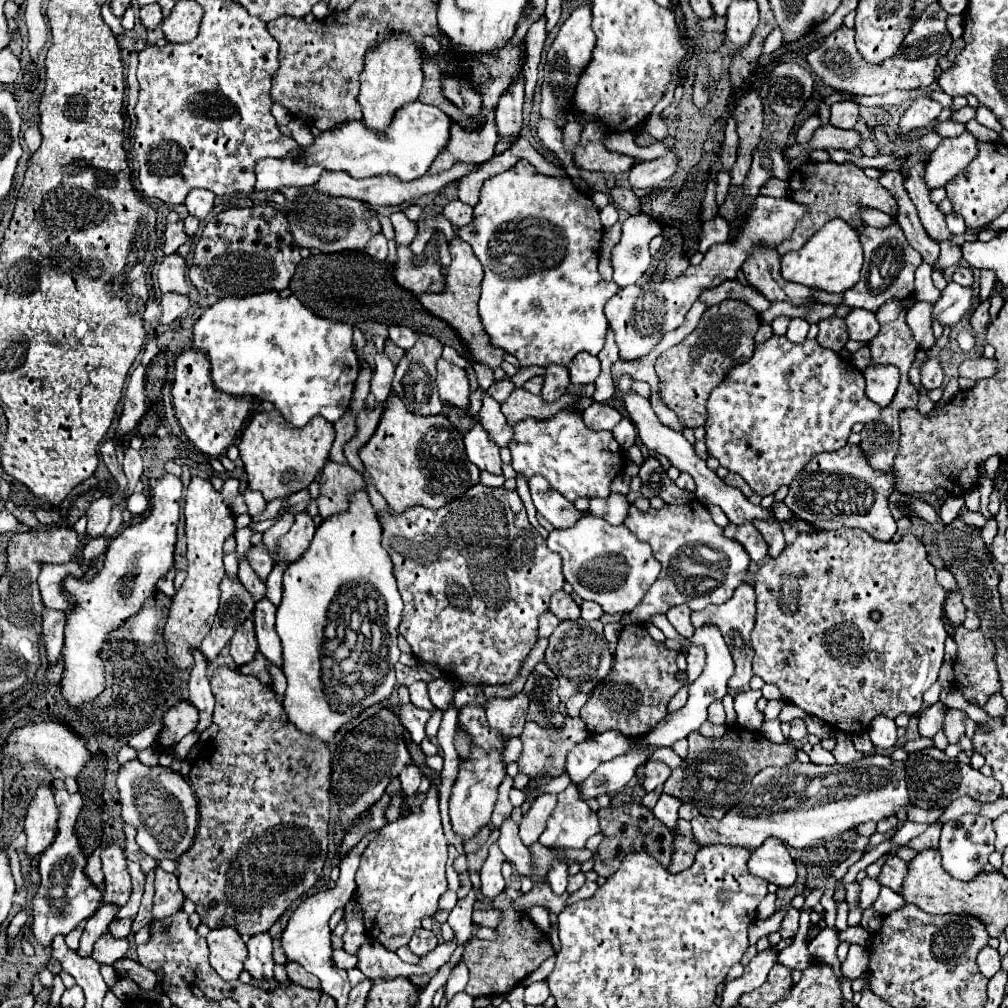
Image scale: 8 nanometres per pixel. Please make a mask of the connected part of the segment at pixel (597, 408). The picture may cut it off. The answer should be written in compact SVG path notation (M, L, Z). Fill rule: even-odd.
M594 402L592 406L588 406L584 410L582 420L584 420L586 428L590 428L590 430L612 430L622 420L622 414L608 404Z

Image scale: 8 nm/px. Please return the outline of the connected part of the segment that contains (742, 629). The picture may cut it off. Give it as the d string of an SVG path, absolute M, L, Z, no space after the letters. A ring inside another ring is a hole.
M744 582L744 584L740 584L740 588L736 588L734 596L728 602L724 602L720 606L714 606L712 604L712 606L700 610L700 612L692 612L692 616L690 616L694 628L700 628L706 622L712 622L712 624L716 624L720 628L720 632L722 632L728 648L730 648L730 654L734 658L734 674L728 680L728 688L732 688L732 690L744 688L750 682L750 678L754 676L752 674L752 658L754 658L754 652L752 652L752 646L750 646L750 632L754 628L754 614L756 614L754 588Z

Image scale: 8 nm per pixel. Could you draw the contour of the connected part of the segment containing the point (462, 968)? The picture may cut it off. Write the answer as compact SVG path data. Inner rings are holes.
M460 960L456 964L456 968L452 970L450 978L448 978L448 984L446 984L446 1000L450 1000L456 992L464 990L466 988L466 982L468 982L468 968L466 968L466 962Z

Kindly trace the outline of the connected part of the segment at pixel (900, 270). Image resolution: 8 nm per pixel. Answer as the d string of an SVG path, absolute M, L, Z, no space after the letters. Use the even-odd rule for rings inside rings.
M866 226L860 230L860 242L864 248L862 278L856 286L842 294L842 304L848 308L864 308L878 312L890 300L902 300L912 296L914 272L922 264L922 256L908 244L904 232L890 232L890 228L882 232L878 228Z

